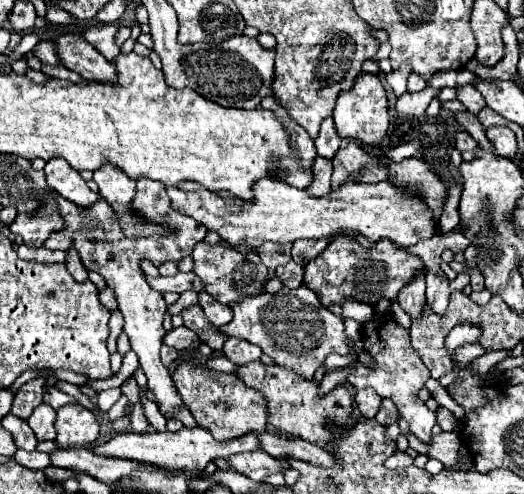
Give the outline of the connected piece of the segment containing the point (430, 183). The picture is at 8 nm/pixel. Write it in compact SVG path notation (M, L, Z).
M408 158L400 164L390 164L388 178L396 186L418 186L422 190L422 196L426 198L426 204L434 210L434 220L442 216L442 206L446 202L446 186L440 182L440 178L434 172L434 166L418 160L418 158Z

